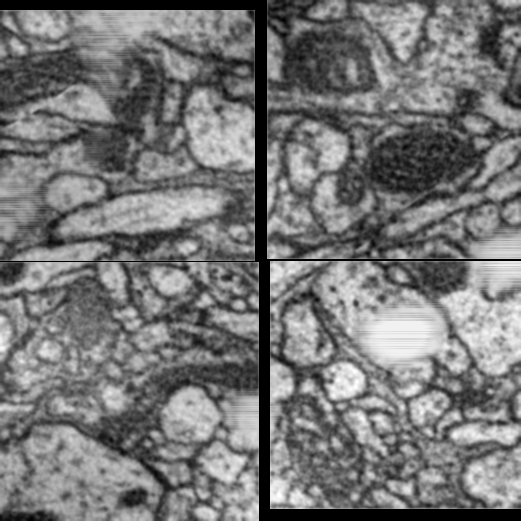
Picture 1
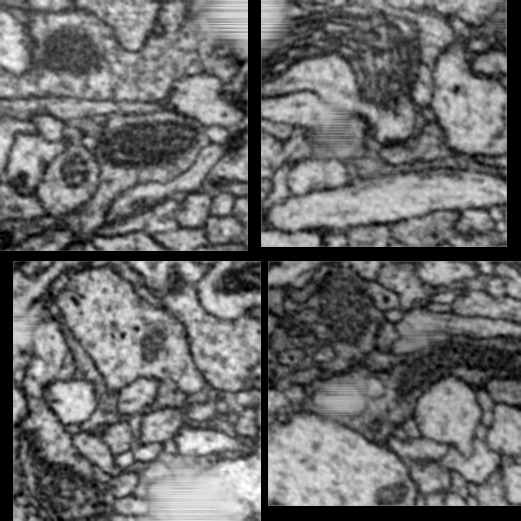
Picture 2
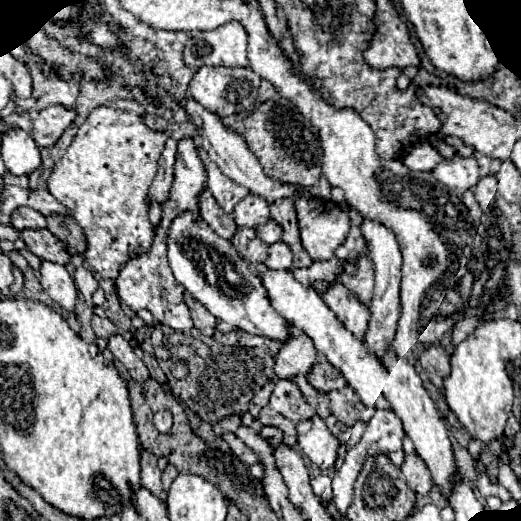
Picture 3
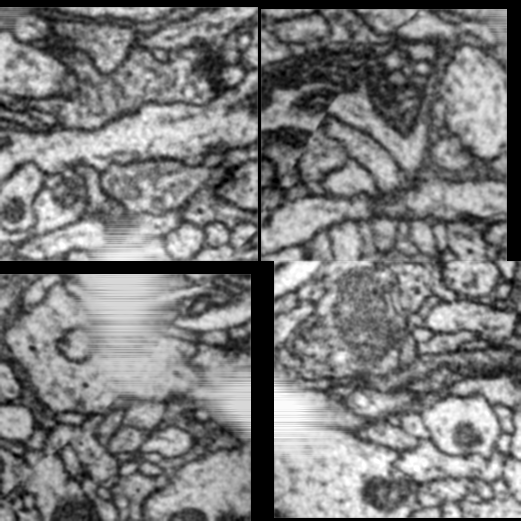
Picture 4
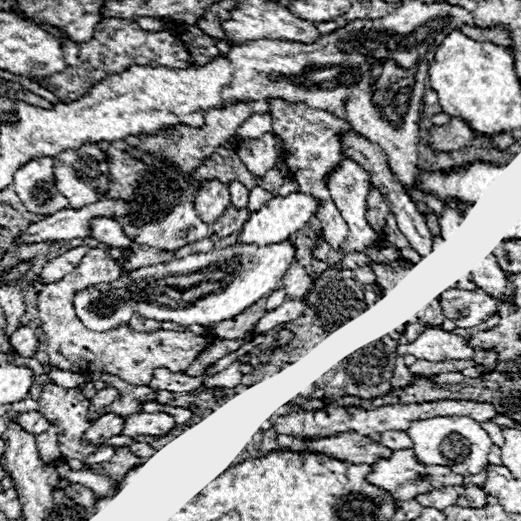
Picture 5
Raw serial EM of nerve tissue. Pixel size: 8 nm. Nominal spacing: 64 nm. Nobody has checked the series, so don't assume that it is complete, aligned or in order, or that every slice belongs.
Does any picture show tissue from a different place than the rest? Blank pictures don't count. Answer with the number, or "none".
none

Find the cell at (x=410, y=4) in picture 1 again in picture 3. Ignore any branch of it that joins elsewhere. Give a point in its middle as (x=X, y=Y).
(x=391, y=48)

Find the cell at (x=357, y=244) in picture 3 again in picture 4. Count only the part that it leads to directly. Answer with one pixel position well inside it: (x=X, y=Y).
(x=268, y=175)

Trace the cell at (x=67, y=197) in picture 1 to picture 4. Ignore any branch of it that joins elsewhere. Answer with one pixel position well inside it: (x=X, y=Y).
(x=347, y=183)

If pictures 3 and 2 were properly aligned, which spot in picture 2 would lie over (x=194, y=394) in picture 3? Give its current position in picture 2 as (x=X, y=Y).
(x=347, y=352)

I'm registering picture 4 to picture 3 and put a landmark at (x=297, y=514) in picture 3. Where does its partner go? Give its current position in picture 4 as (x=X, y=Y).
(x=519, y=332)

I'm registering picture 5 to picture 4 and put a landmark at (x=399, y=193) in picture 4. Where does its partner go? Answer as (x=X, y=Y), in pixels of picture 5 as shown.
(x=388, y=183)

